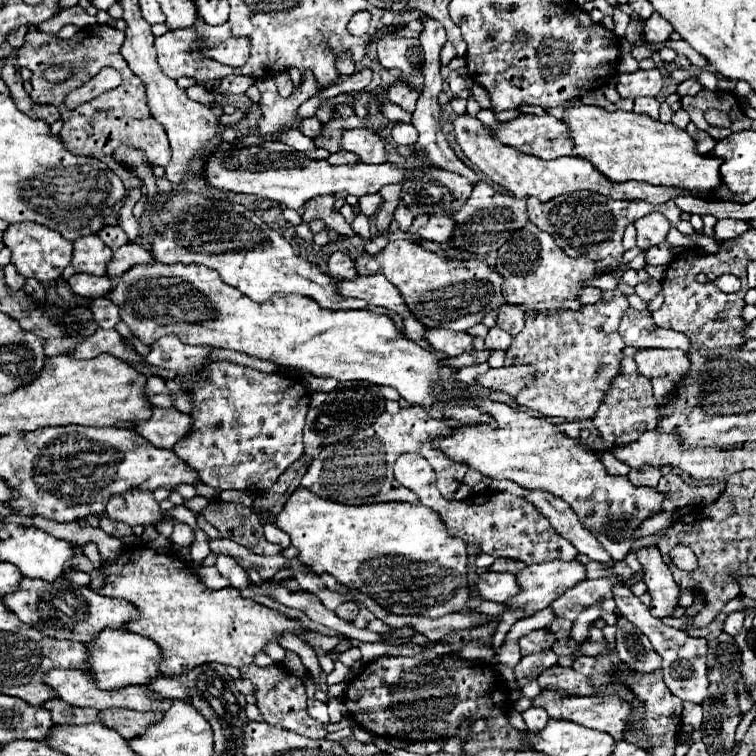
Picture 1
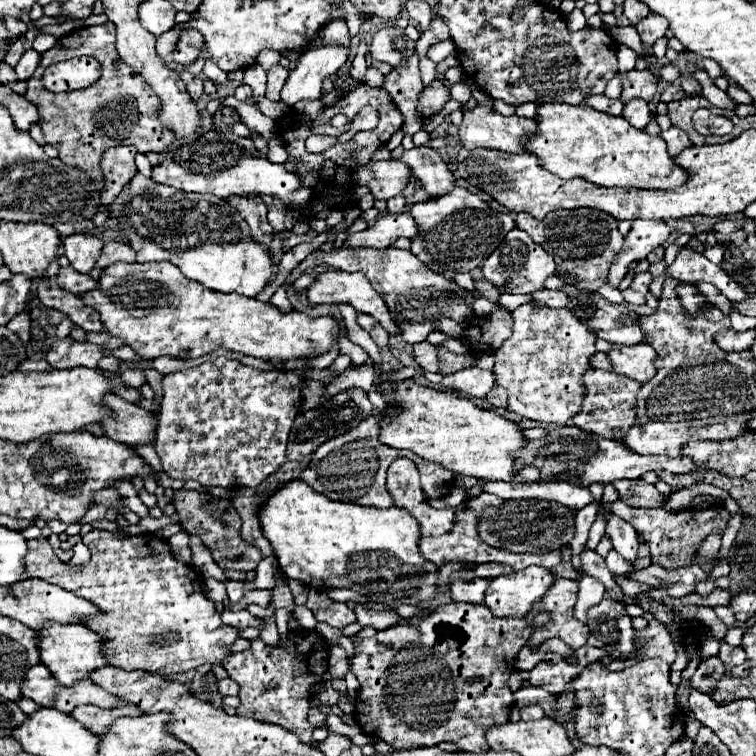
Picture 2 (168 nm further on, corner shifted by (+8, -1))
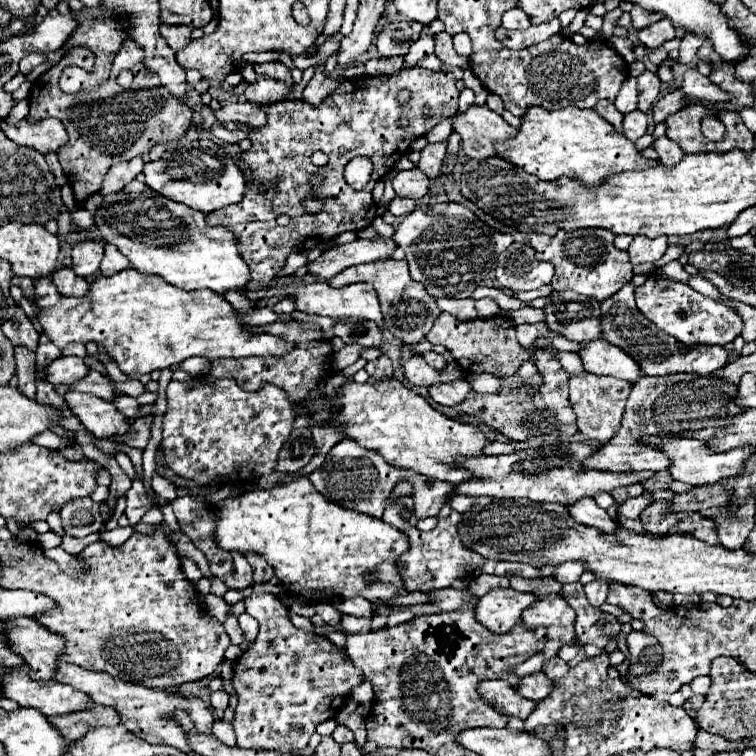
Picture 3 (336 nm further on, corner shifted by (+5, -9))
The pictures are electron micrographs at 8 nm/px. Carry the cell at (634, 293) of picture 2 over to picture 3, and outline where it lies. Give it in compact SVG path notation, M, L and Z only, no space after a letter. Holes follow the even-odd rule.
M648 277L644 285L636 287L636 305L646 319L684 345L726 345L742 331L742 319L730 307L666 277Z

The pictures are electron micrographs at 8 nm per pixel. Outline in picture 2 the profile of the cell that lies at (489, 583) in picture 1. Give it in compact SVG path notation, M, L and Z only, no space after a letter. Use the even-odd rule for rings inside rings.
M451 579L449 589L453 601L463 601L463 603L483 603L485 589L489 587L489 579Z

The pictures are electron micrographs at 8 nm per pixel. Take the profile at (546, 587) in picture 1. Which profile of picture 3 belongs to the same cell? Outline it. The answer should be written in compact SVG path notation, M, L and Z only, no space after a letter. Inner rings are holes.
M494 589L478 599L476 619L494 633L508 633L518 621L524 609L538 599L536 593L522 593L508 589Z

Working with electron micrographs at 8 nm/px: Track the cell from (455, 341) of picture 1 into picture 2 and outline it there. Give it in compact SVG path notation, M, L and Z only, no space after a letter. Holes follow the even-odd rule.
M423 341L419 345L413 345L413 357L417 361L417 365L423 369L423 371L429 371L429 373L439 373L439 365L437 365L437 347Z

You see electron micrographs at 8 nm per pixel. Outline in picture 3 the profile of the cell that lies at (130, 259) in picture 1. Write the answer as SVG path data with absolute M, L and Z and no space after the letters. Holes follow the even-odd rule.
M106 245L104 247L104 259L100 263L100 273L104 277L110 277L122 269L128 269L130 267L130 261L118 251L118 247L114 245Z

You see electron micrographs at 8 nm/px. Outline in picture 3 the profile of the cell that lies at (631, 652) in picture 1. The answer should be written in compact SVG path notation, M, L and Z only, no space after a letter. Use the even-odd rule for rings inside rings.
M568 583L562 587L564 599L572 605L576 611L576 639L578 643L592 643L600 649L608 645L608 641L618 641L622 635L622 623L596 607L592 607L586 601L586 595L582 591L582 583Z

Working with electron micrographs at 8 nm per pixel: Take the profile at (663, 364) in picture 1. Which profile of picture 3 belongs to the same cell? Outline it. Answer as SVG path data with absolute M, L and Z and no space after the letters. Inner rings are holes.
M602 339L582 343L580 357L584 361L584 369L594 375L610 375L628 383L636 383L642 373L642 369L638 369L638 363L634 363L630 355Z

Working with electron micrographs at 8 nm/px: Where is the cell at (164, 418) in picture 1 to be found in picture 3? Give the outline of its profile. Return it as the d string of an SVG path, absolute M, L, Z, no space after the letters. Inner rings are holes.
M66 393L64 399L68 407L74 411L74 415L80 419L80 423L94 437L122 437L132 429L130 421L110 401L104 401L88 393Z

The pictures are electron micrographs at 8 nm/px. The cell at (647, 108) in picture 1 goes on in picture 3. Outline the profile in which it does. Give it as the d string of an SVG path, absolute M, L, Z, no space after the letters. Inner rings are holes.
M632 111L628 115L624 115L624 127L622 133L630 139L630 141L638 141L644 133L646 133L646 113L642 111Z

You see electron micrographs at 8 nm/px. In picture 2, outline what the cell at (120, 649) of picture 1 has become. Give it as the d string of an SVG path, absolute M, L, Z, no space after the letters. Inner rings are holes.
M45 623L41 631L37 631L37 647L41 653L41 663L49 669L49 673L63 685L71 685L79 679L87 679L91 671L105 665L105 655L101 653L101 639L95 631L83 627L81 623Z

